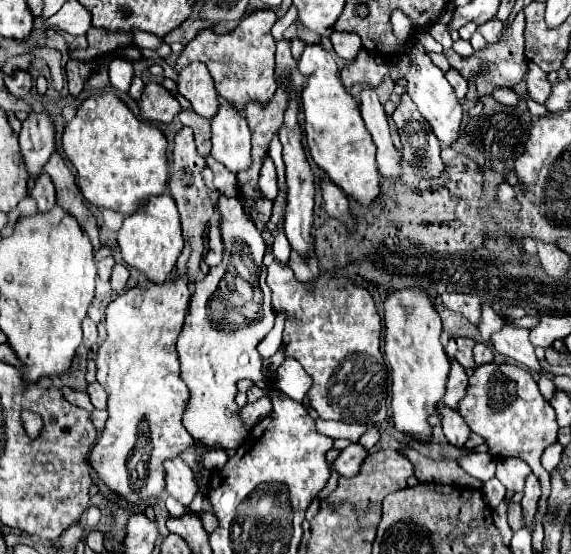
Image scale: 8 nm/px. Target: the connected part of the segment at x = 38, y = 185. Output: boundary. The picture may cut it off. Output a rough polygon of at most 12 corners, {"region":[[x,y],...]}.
{"region":[[47,173],[33,179],[29,195],[39,211],[57,203],[55,187]]}

